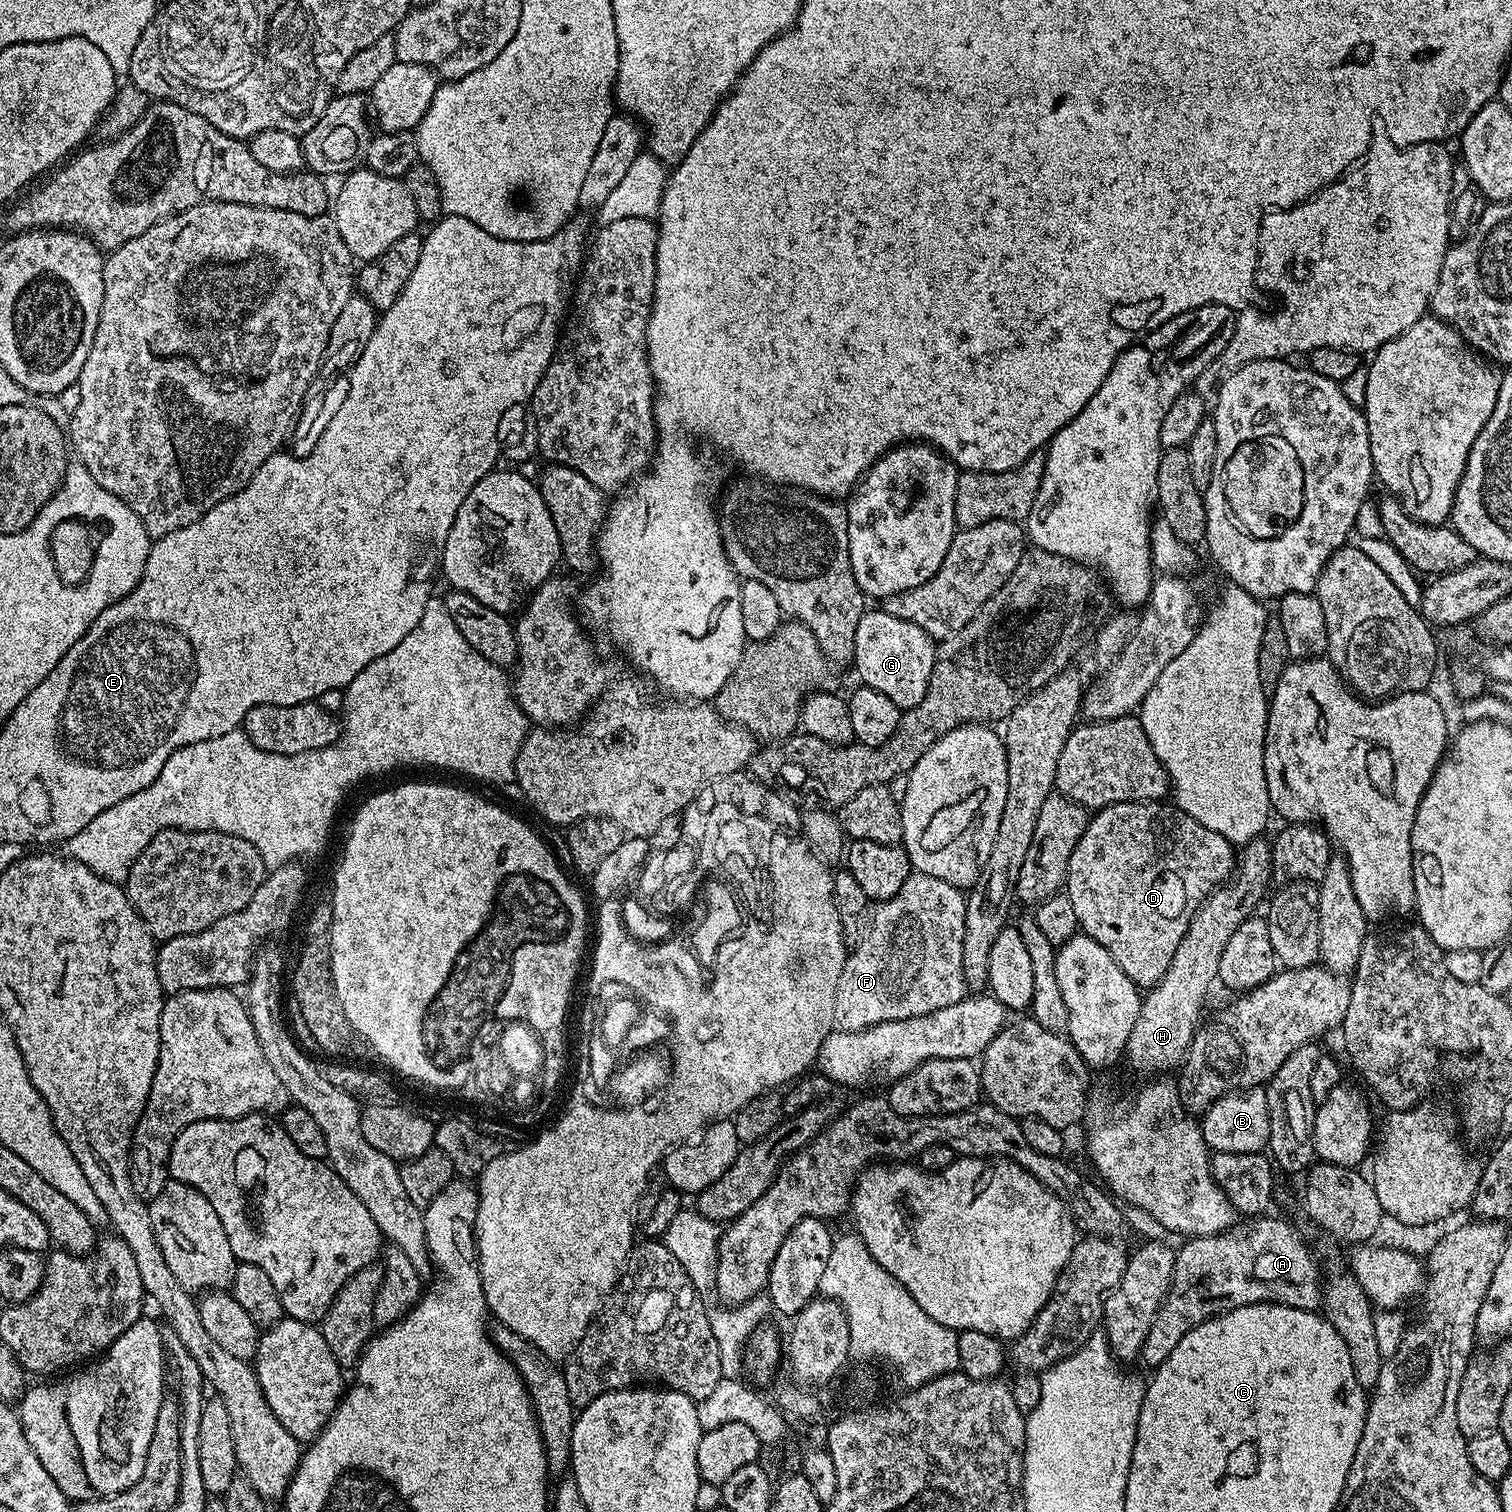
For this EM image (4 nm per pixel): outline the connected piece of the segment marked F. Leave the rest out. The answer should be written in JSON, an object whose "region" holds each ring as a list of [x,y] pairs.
{"region":[[[916,870],[902,882],[902,890],[898,890],[894,898],[873,903],[866,916],[868,925],[856,949],[853,952],[851,949],[844,958],[834,1002],[835,1027],[845,1032],[861,1032],[882,1022],[918,1018],[965,999],[962,970],[965,899],[965,893],[950,882],[942,882],[942,878],[934,878],[926,870]]]}

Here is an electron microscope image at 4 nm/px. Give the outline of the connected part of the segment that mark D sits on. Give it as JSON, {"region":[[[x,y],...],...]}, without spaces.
{"region":[[[1133,802],[1130,804],[1109,804],[1107,808],[1101,808],[1089,819],[1082,838],[1074,846],[1068,863],[1068,879],[1066,881],[1066,895],[1074,906],[1074,914],[1080,923],[1079,931],[1089,936],[1094,942],[1098,942],[1118,962],[1123,972],[1136,983],[1141,990],[1151,989],[1166,974],[1170,962],[1174,958],[1174,950],[1178,950],[1178,942],[1186,934],[1188,924],[1192,921],[1192,915],[1197,908],[1204,903],[1204,898],[1215,892],[1217,887],[1232,875],[1238,859],[1237,849],[1222,834],[1214,834],[1214,830],[1206,830],[1190,814],[1186,814],[1181,808],[1177,808],[1172,802]]]}

